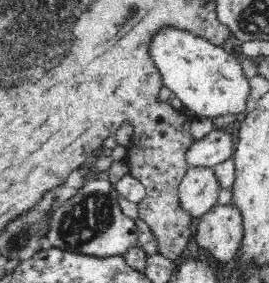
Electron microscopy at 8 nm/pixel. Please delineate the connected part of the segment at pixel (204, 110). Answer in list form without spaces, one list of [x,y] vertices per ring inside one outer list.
[[[166,26],[166,28],[162,28],[160,32],[154,34],[148,48],[148,54],[158,68],[164,85],[174,93],[175,98],[183,102],[183,108],[194,112],[197,118],[209,117],[212,119],[214,117],[238,115],[244,113],[247,108],[251,108],[249,105],[252,105],[252,103],[248,101],[250,82],[248,82],[241,65],[238,64],[238,60],[225,52],[220,46],[216,46],[209,40],[186,30]]]

